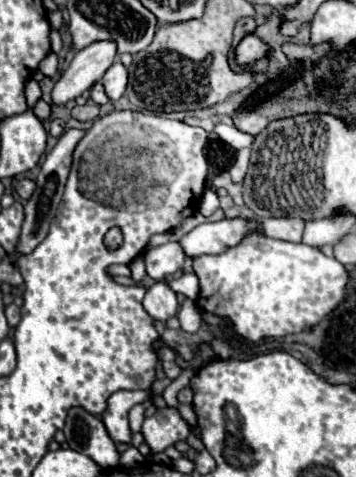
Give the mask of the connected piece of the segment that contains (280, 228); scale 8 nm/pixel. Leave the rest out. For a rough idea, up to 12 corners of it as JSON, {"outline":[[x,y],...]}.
{"outline":[[264,219],[264,235],[300,243],[304,221]]}

